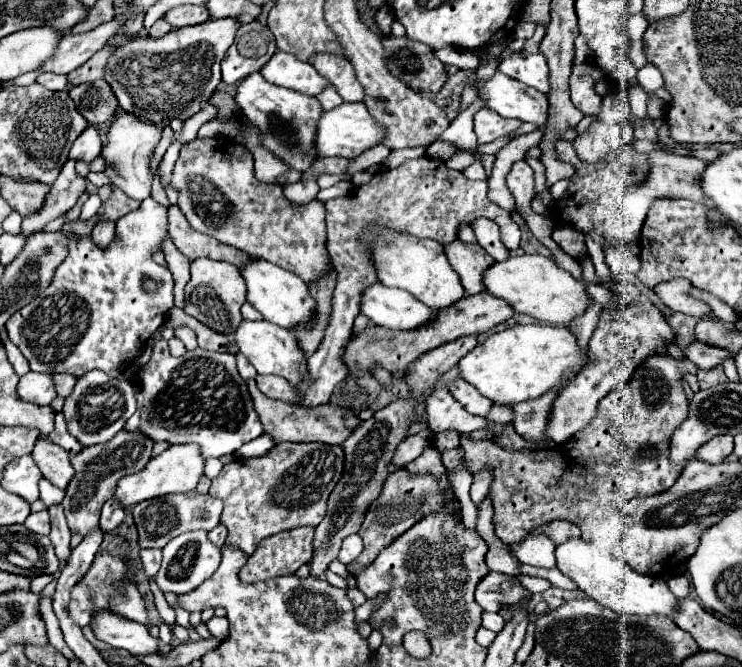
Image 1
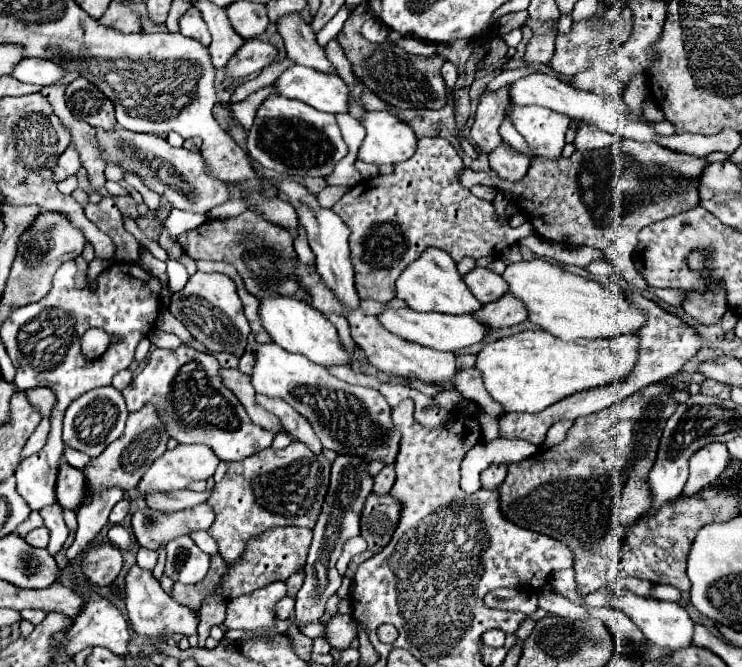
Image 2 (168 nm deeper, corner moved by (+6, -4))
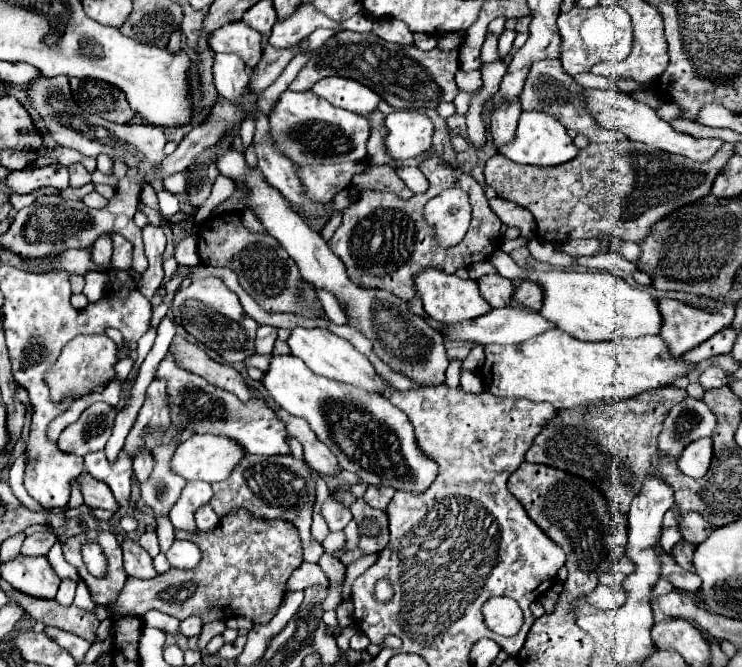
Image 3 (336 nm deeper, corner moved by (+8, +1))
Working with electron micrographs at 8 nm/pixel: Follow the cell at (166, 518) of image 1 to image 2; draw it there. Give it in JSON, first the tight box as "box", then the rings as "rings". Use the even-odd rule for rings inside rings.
{"box":[133,503,215,551],"rings":[[[207,503],[173,513],[163,513],[151,507],[143,507],[133,513],[133,533],[137,537],[139,547],[157,551],[175,537],[189,535],[199,529],[207,531],[213,521],[215,513]]]}

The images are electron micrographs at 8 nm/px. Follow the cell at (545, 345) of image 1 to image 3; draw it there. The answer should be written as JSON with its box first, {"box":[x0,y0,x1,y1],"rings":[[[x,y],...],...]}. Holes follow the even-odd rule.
{"box":[481,328,695,410],"rings":[[[555,328],[537,338],[525,340],[513,346],[485,346],[485,364],[481,368],[481,380],[485,390],[507,398],[527,398],[531,402],[549,402],[561,410],[561,406],[581,406],[587,402],[623,402],[643,392],[671,386],[677,378],[687,376],[695,364],[685,362],[681,356],[673,356],[661,336],[645,336],[621,342],[583,342],[567,332]]]}

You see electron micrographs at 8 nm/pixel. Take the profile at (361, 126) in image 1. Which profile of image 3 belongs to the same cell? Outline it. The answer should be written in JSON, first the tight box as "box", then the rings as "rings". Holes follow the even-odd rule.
{"box":[385,110,435,162],"rings":[[[399,110],[399,112],[393,112],[393,114],[389,114],[385,118],[385,126],[389,130],[385,144],[387,144],[387,150],[389,150],[389,154],[391,154],[391,158],[395,162],[417,158],[417,156],[425,154],[431,148],[435,126],[433,126],[433,122],[425,114],[411,112],[411,110]]]}

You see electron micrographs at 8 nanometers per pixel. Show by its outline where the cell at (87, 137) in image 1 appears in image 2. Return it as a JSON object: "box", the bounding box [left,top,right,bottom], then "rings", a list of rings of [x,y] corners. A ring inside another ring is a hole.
{"box":[55,145,81,181],"rings":[[[73,145],[67,147],[67,151],[59,157],[57,161],[57,167],[55,167],[55,181],[63,181],[67,179],[69,175],[77,173],[81,167],[81,159],[79,159],[79,153]]]}

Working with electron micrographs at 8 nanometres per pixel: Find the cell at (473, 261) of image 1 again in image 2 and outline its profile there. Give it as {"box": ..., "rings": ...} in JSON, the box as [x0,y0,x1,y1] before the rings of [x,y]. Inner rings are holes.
{"box":[463,267,507,303],"rings":[[[483,267],[471,269],[467,275],[463,275],[463,281],[479,303],[491,303],[507,291],[507,283],[503,283],[503,277]]]}

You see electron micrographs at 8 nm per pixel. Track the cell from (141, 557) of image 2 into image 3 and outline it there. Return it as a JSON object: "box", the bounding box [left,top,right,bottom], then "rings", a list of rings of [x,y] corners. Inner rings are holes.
{"box":[139,530,159,558],"rings":[[[155,530],[145,532],[145,534],[139,538],[139,544],[149,552],[149,556],[151,556],[151,558],[155,558],[155,556],[159,554],[159,540],[157,540]]]}

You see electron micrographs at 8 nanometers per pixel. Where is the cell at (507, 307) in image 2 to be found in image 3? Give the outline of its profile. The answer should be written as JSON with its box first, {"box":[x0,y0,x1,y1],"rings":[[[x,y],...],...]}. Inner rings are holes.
{"box":[515,282,543,310],"rings":[[[523,282],[515,292],[515,300],[525,308],[539,310],[543,306],[543,290],[535,282]]]}

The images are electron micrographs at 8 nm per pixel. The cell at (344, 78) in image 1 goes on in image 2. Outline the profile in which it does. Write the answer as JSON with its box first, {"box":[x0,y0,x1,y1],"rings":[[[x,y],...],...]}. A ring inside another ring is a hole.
{"box":[277,13,337,73],"rings":[[[297,13],[285,15],[283,19],[279,19],[277,31],[285,41],[287,59],[291,59],[297,65],[321,71],[321,73],[337,73],[337,69],[327,59],[325,49],[317,43],[315,33],[311,31],[307,23],[299,19]]]}

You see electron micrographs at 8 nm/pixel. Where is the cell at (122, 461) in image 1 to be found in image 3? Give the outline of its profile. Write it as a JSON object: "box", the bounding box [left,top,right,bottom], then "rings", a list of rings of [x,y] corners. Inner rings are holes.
{"box":[125,378,169,456],"rings":[[[155,378],[145,396],[145,404],[139,410],[137,422],[131,428],[127,440],[125,440],[125,450],[135,456],[135,452],[145,446],[153,448],[157,442],[161,442],[161,434],[165,434],[165,426],[169,426],[169,394],[163,378]]]}

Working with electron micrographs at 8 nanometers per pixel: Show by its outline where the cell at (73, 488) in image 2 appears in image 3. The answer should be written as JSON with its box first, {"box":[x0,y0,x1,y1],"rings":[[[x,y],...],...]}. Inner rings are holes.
{"box":[77,474,119,512],"rings":[[[81,474],[77,478],[77,482],[81,482],[81,492],[83,492],[87,506],[103,508],[103,510],[109,510],[109,512],[119,510],[119,502],[115,500],[111,488],[105,482],[93,478],[91,474]]]}

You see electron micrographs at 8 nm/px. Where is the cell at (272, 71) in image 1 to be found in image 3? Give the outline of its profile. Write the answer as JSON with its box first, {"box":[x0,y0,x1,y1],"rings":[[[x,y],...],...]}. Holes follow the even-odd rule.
{"box":[311,76,381,114],"rings":[[[337,76],[323,78],[311,90],[315,94],[321,94],[321,98],[331,102],[333,106],[339,106],[357,114],[377,110],[377,104],[381,102],[381,98],[373,90],[349,78],[337,78]]]}

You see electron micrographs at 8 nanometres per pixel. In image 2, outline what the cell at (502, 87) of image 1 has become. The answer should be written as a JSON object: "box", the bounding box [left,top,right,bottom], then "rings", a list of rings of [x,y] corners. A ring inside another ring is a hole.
{"box":[505,105,569,157],"rings":[[[515,105],[505,107],[505,115],[511,119],[515,129],[523,135],[533,155],[541,157],[559,157],[565,145],[563,137],[569,127],[569,117],[555,113],[539,105]]]}

